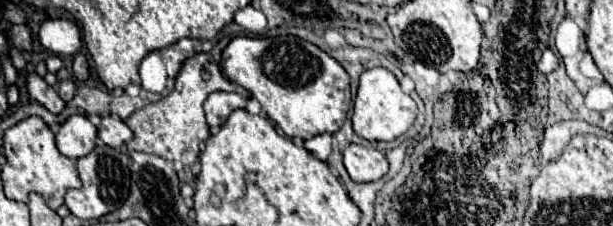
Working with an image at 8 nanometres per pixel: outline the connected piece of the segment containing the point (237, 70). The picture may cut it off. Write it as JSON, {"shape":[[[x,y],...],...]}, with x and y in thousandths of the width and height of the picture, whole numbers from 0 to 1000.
{"shape":[[[478,155],[465,164],[383,164],[361,261],[364,323],[387,376],[400,385],[429,473],[432,509],[449,535],[465,597],[507,615],[524,588],[546,588],[563,540],[566,491],[573,469],[571,341],[563,332],[563,305],[520,208],[504,181],[494,181]]]}

